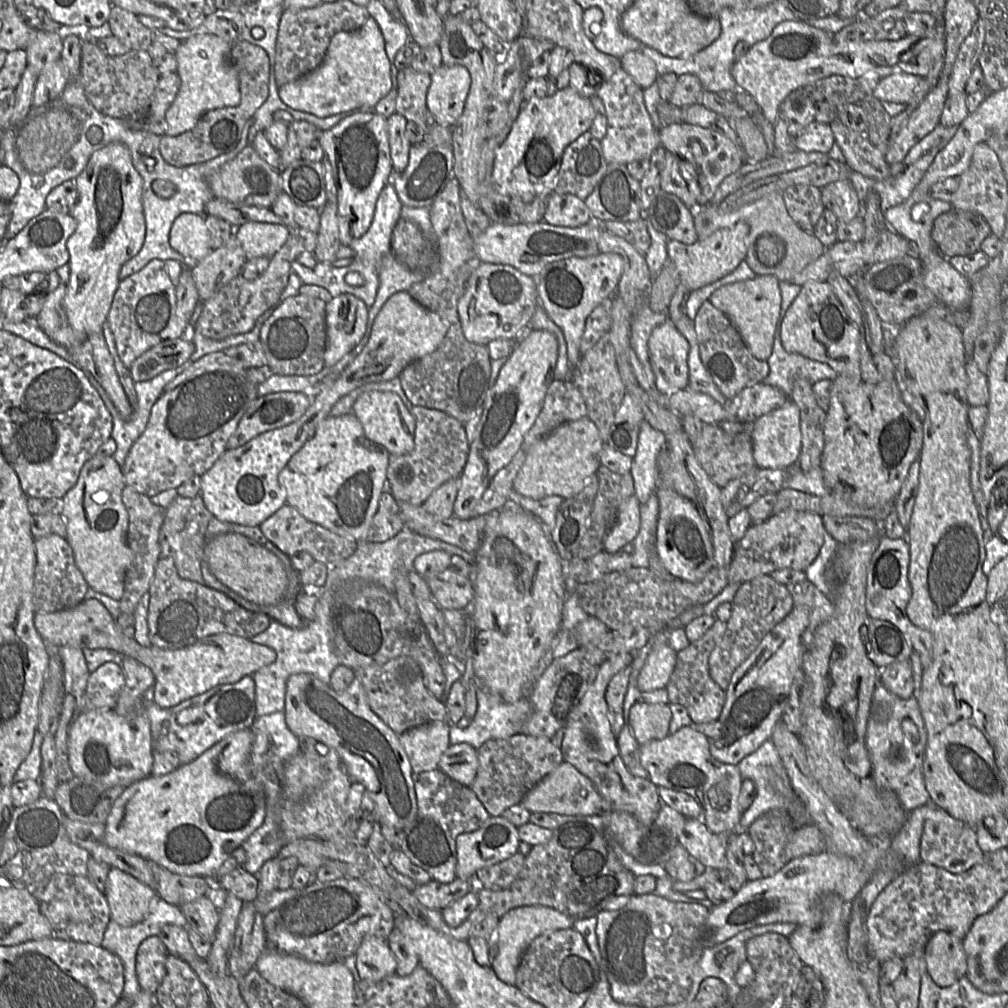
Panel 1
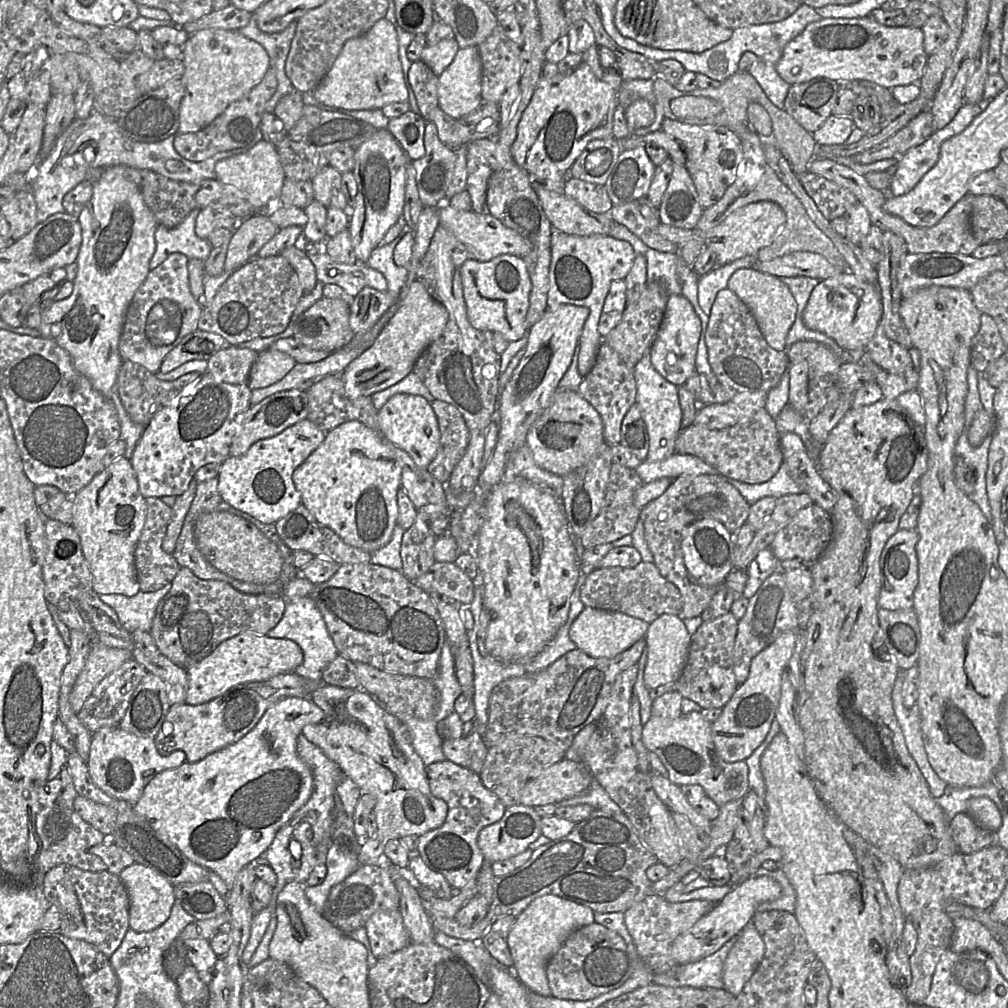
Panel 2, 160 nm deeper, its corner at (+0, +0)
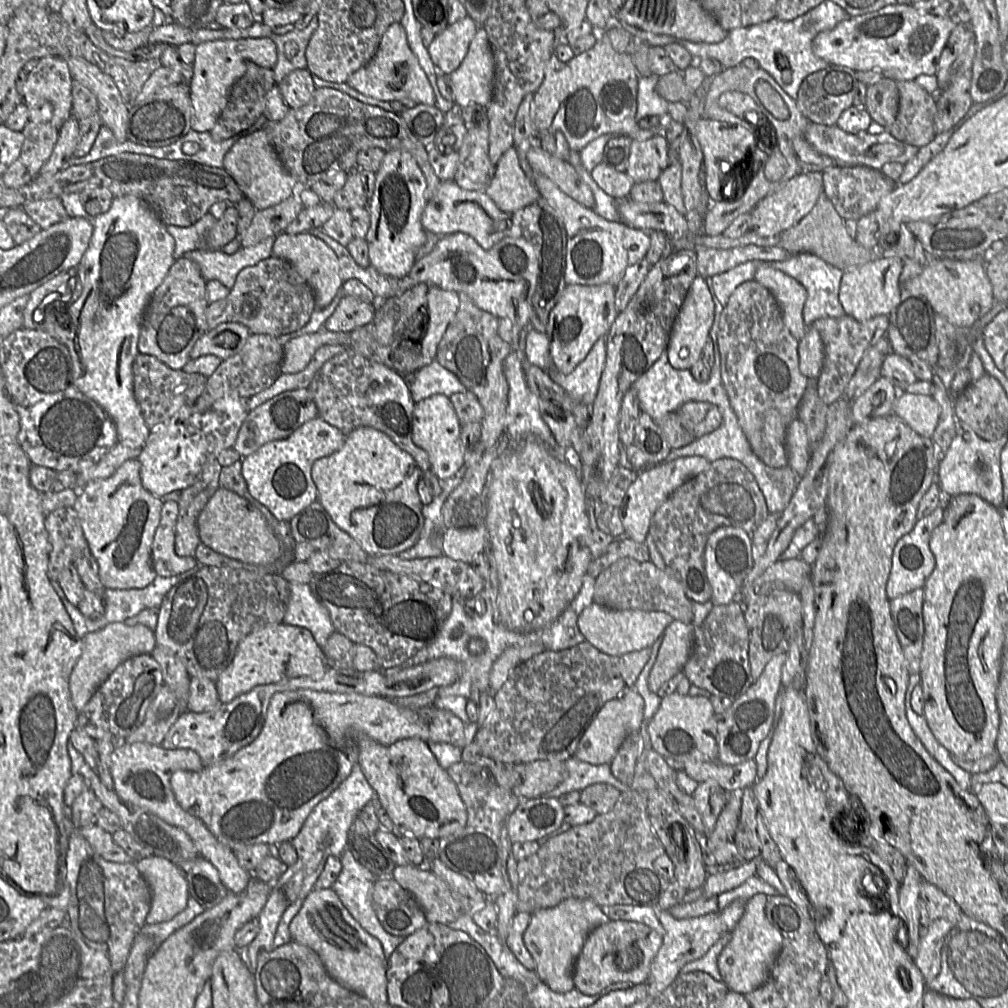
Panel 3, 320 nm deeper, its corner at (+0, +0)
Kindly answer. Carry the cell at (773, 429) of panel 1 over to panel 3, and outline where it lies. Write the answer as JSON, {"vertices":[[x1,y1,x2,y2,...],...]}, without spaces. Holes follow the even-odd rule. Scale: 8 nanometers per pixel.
{"vertices":[[807,328,798,345,799,370,809,380,817,380,824,362,824,344,819,332]]}

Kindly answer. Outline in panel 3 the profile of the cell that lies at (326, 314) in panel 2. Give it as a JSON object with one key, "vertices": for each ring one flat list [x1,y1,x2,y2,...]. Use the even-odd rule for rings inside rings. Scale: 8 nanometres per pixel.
{"vertices":[[344,296,331,316,325,321,323,328,333,332,351,332,370,323,376,310,377,304]]}

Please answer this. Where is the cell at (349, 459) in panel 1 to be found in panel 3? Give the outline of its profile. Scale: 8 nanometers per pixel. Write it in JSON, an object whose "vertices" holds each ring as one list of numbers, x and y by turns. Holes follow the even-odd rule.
{"vertices":[[367,426,354,429,346,435,338,451,313,463,311,477,317,488,317,501,336,525,348,533,368,555,397,555,419,539,424,526,423,504,417,492,421,470,413,457,400,449,385,433]]}

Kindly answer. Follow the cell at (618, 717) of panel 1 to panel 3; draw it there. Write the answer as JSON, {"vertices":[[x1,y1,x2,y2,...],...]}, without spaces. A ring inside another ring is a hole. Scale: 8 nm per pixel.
{"vertices":[[643,721,639,729,638,756,635,775,629,790,623,791,613,809,597,815,592,821,573,826,570,830,540,845,533,855,518,861,519,878,517,912,534,912,557,906,568,898,590,899,598,906,635,905,657,907,657,902,670,884,670,880,661,876,654,868,654,860,662,855,664,847,654,832,647,813,647,795,657,788,657,781,647,770,646,758,651,750,647,731,648,721]]}

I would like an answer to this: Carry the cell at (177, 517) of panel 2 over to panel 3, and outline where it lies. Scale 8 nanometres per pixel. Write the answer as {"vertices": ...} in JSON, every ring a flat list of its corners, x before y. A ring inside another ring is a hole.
{"vertices":[[216,459,207,462,197,480,181,491,178,500,178,516,175,526,175,553,178,556,194,557,201,543,197,533,197,518,220,487,219,476,222,466]]}

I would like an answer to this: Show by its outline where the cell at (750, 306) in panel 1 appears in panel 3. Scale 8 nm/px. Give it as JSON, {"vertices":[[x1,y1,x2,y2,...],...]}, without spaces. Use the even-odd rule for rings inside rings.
{"vertices":[[760,265,754,279,767,288,776,299,785,326,797,340,806,332,803,309,807,299,805,287,793,277,767,265]]}

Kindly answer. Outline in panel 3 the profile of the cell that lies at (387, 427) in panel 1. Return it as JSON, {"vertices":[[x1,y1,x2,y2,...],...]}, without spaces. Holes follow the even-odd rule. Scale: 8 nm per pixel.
{"vertices":[[435,394,415,404,412,418,412,440,425,450,433,473,440,479,454,476,464,466,461,445,462,426,448,396]]}

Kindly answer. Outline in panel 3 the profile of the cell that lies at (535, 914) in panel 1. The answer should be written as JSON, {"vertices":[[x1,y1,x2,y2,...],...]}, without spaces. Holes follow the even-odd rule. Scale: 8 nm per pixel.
{"vertices":[[568,898,565,899,563,901,561,901,557,906,551,907,551,908,546,908,546,909,542,909,542,910,538,910,536,912,534,912,531,915,531,920,529,922,529,925,527,927,527,929,525,930,524,934,523,934,523,942,527,948,527,950,530,952,530,954,532,955,535,963,536,963,536,974,538,975,538,977,541,979,541,981,546,984,551,990,553,990,554,992,557,993,566,993,571,991,574,988,574,982,573,982,573,972,574,972,574,965,575,965,575,961,577,959,577,957,579,956,585,939,588,936,588,934,594,930,595,928,597,928,600,925,603,925,605,923,608,923,610,921,609,917,606,916,600,906,598,906,594,901,590,900,590,899,578,899,578,898]]}

